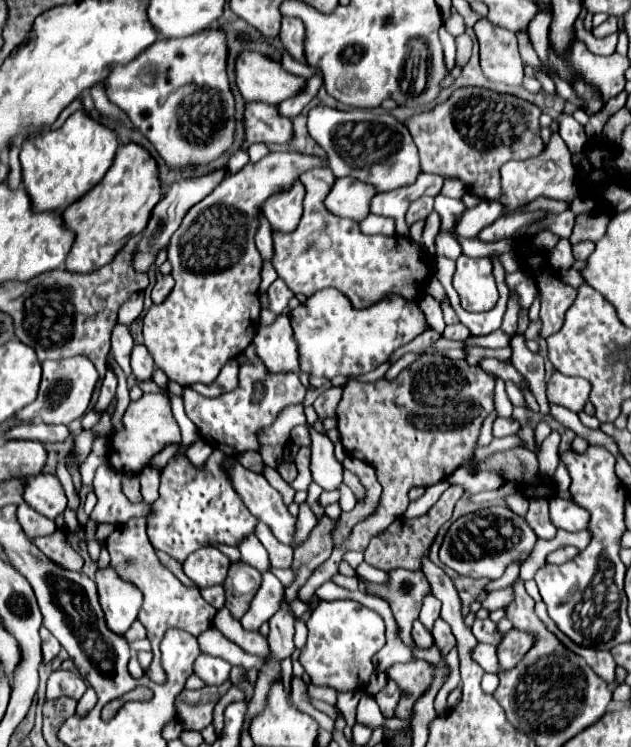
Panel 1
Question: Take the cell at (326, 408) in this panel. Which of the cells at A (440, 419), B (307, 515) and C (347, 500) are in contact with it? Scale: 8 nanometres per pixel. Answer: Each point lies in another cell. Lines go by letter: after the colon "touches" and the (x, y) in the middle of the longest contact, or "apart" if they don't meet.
A: touches (338, 402)
B: apart
C: apart

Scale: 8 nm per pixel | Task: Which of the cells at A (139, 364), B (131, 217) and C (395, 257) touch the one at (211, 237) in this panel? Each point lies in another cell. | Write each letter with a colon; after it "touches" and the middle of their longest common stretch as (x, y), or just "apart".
A: touches (150, 355)
B: apart
C: touches (311, 169)

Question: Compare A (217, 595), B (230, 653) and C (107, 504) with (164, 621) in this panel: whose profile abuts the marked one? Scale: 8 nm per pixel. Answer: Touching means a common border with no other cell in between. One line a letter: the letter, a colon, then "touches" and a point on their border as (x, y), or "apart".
A: touches (207, 601)
B: touches (204, 630)
C: touches (130, 518)

